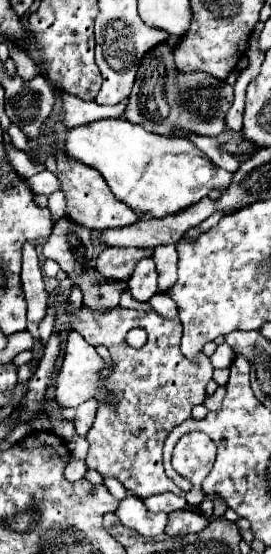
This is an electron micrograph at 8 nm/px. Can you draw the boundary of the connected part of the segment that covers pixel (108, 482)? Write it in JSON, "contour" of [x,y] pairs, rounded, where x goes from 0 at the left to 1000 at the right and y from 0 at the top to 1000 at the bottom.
{"contour":[[[384,861],[384,875],[399,881],[410,894],[432,897],[435,903],[454,903],[469,895],[465,883],[421,861]]]}

